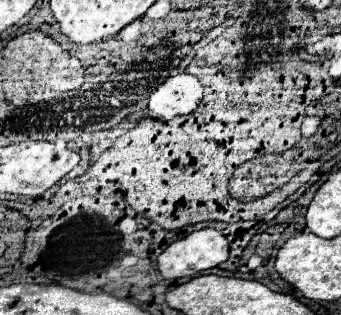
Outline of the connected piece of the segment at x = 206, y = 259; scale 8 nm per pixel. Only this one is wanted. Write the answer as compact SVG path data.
M204 228L172 242L158 256L158 272L166 280L190 278L216 268L228 258L228 240L214 228Z

